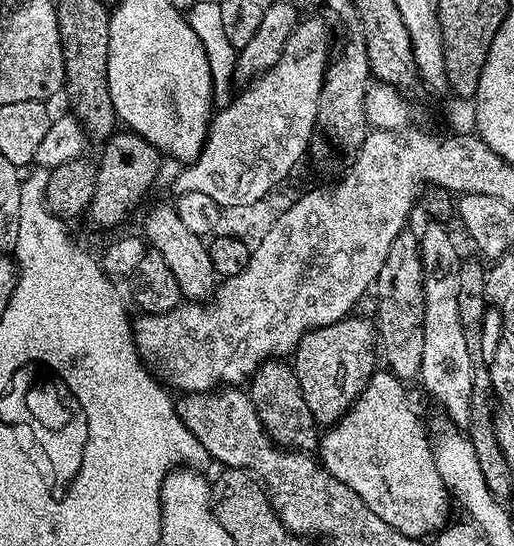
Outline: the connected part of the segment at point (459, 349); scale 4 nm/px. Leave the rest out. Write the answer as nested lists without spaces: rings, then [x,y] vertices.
[[[427,221],[427,226],[420,230],[420,245],[422,248],[422,287],[424,288],[424,316],[422,317],[422,331],[424,332],[424,356],[420,360],[418,378],[427,392],[442,405],[442,410],[451,418],[453,425],[465,427],[470,420],[470,397],[472,386],[476,379],[476,363],[468,356],[467,341],[460,322],[460,311],[457,303],[460,295],[460,268],[463,259],[458,258],[458,250],[450,239],[450,234],[441,222]]]

